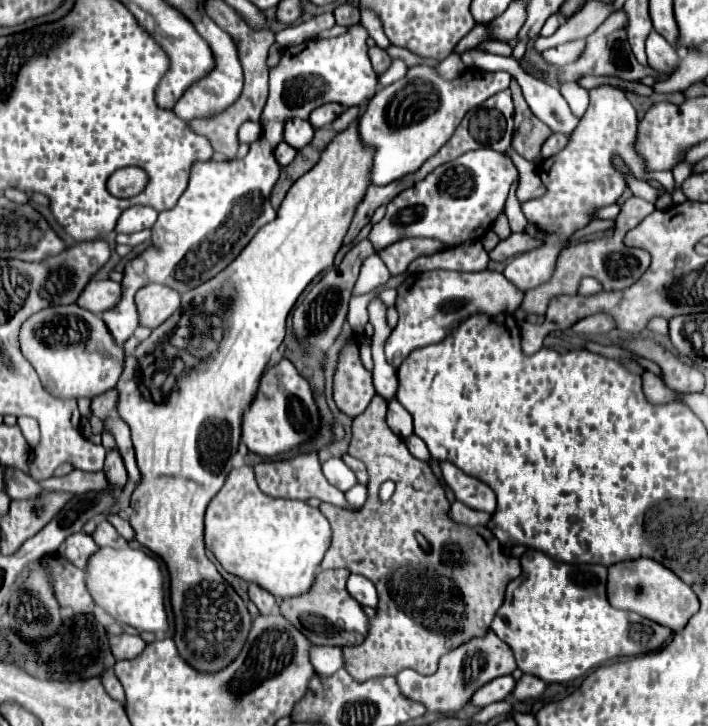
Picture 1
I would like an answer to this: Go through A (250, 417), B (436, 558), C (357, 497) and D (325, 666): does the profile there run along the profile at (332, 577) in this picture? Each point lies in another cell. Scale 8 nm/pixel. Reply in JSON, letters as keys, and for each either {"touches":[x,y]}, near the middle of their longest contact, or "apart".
{"A":"apart","B":{"touches":[362,641]},"C":"apart","D":{"touches":[327,645]}}

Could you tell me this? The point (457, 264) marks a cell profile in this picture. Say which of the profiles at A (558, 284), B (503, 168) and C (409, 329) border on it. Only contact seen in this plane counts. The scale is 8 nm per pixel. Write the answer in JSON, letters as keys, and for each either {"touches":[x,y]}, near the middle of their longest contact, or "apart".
{"A":"apart","B":{"touches":[465,242]},"C":{"touches":[449,270]}}

